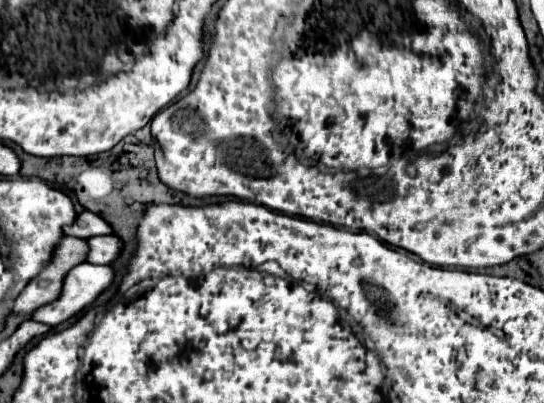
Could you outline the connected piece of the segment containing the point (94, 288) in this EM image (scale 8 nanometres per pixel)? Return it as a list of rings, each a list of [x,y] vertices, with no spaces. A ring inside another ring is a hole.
[[[79,264],[69,270],[63,280],[61,294],[43,306],[39,306],[31,320],[57,326],[63,320],[69,320],[85,306],[95,302],[95,298],[113,282],[113,268],[111,266],[93,266],[93,264]]]

